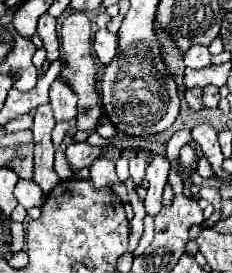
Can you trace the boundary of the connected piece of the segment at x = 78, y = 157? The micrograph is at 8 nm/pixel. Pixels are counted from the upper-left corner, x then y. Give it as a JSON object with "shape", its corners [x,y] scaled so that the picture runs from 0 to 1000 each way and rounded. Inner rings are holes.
{"shape":[[[379,520],[353,527],[302,527],[284,549],[284,586],[302,593],[310,623],[353,623],[371,608],[388,608],[422,571],[440,564],[431,535],[388,535]]]}

